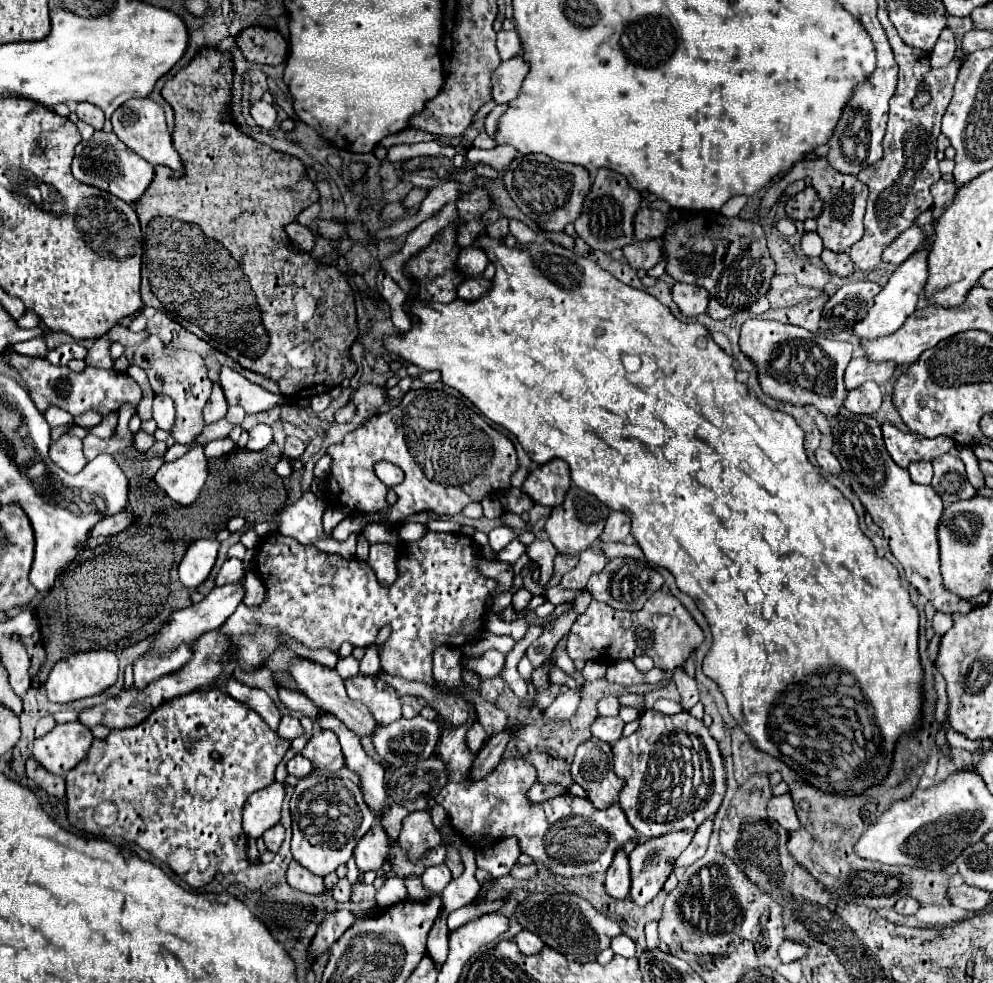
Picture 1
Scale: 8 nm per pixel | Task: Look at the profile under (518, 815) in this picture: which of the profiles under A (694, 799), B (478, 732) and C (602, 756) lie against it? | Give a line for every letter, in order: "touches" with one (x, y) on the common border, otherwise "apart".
A: touches (627, 819)
B: touches (466, 738)
C: touches (599, 808)

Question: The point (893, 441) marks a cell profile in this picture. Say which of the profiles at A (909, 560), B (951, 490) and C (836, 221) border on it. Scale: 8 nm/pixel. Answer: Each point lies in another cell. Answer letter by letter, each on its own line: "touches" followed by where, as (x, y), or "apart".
A: touches (887, 450)
B: touches (941, 455)
C: apart

